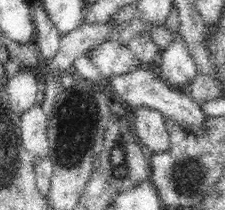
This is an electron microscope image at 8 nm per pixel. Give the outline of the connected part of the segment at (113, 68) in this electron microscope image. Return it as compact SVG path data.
M104 41L94 46L87 55L98 68L103 80L130 73L145 64L127 45L121 45L116 41Z

